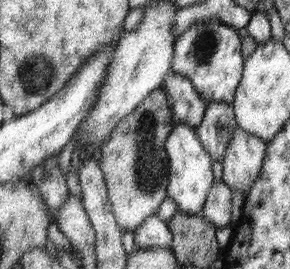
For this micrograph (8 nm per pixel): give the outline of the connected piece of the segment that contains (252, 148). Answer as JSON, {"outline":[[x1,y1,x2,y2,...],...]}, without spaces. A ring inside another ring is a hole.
{"outline":[[238,127,224,157,224,182,245,197,262,175,267,148,267,141]]}

